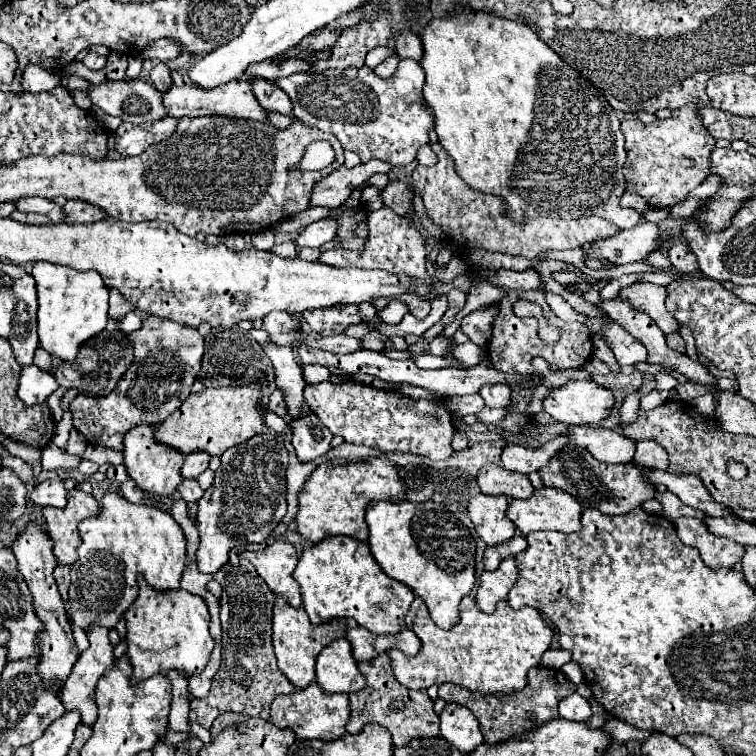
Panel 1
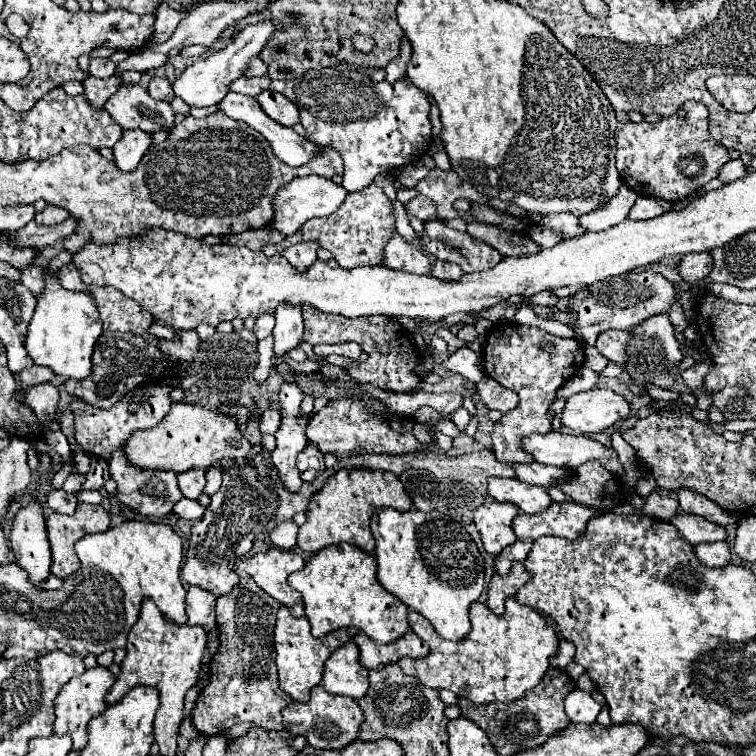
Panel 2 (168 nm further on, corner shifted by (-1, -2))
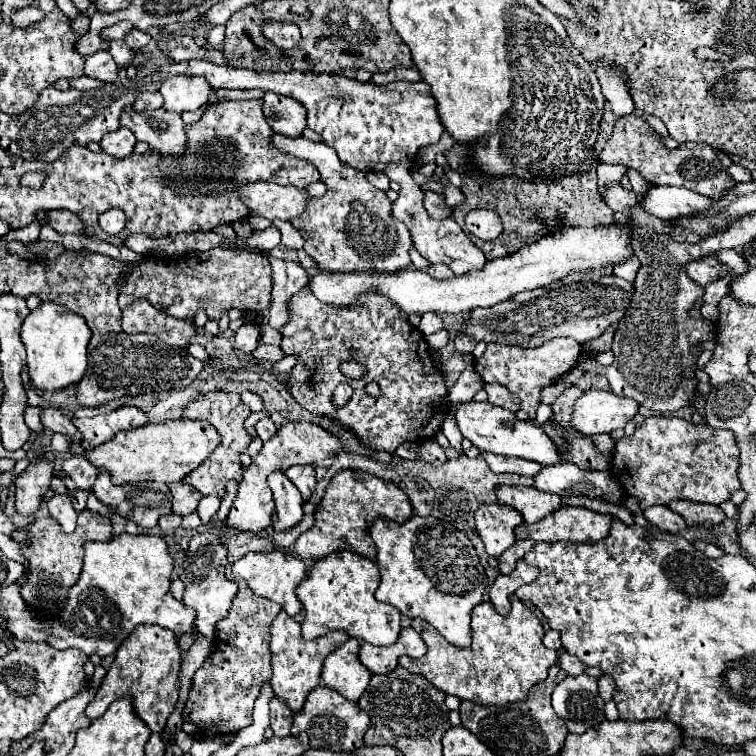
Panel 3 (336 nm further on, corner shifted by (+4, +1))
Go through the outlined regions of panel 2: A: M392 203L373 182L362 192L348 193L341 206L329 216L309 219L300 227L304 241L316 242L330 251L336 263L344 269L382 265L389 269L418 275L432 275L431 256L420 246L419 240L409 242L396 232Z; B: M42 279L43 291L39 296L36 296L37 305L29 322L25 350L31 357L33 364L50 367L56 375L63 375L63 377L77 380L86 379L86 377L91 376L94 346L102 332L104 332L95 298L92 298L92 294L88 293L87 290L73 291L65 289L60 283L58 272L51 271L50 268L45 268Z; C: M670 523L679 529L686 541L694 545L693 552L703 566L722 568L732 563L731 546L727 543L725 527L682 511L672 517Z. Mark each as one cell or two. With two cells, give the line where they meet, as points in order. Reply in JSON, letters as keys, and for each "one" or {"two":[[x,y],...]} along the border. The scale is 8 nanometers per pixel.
{"A":{"two":[[395,232],[388,238],[383,247],[382,263]]},"B":"one","C":{"two":[[726,542],[724,540],[705,541],[694,545]]}}

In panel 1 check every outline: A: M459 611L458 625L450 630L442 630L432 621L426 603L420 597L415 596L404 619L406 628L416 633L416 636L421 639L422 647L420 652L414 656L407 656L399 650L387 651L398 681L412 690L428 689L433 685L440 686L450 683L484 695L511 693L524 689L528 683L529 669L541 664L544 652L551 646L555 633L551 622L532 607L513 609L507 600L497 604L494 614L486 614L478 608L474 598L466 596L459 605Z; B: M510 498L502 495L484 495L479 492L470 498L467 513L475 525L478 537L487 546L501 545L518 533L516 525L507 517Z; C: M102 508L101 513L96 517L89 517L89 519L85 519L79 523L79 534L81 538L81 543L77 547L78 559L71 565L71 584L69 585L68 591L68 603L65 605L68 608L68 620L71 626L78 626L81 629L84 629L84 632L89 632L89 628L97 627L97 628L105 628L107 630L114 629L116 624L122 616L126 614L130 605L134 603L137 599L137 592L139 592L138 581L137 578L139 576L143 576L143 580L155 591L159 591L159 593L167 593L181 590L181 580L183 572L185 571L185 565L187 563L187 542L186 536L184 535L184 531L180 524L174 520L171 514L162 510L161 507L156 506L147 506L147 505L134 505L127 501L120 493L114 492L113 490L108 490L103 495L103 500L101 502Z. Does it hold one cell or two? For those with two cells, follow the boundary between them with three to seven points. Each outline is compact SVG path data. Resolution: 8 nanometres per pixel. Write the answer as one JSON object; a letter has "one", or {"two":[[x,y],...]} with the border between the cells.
{"A":"one","B":"one","C":"one"}

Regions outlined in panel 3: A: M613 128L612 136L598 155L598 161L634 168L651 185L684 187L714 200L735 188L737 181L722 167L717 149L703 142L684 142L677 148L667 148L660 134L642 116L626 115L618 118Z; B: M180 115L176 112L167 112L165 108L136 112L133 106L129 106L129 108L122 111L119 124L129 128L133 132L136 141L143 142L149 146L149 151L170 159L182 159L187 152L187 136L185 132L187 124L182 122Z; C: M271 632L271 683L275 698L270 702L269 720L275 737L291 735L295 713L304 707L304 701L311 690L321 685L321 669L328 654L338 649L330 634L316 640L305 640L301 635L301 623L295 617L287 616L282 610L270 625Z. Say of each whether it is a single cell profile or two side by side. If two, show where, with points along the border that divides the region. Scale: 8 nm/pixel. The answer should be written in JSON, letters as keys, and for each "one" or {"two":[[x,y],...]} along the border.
{"A":"one","B":"one","C":{"two":[[275,697],[280,699],[294,713]]}}

